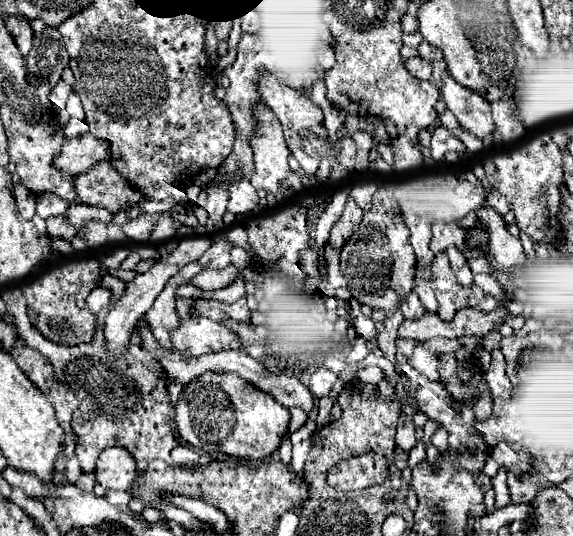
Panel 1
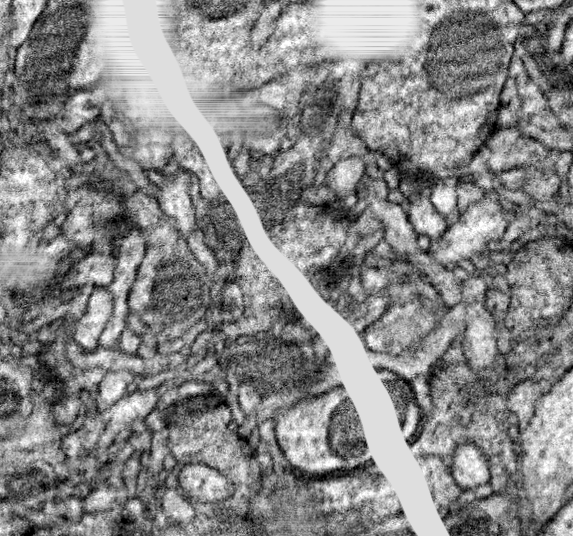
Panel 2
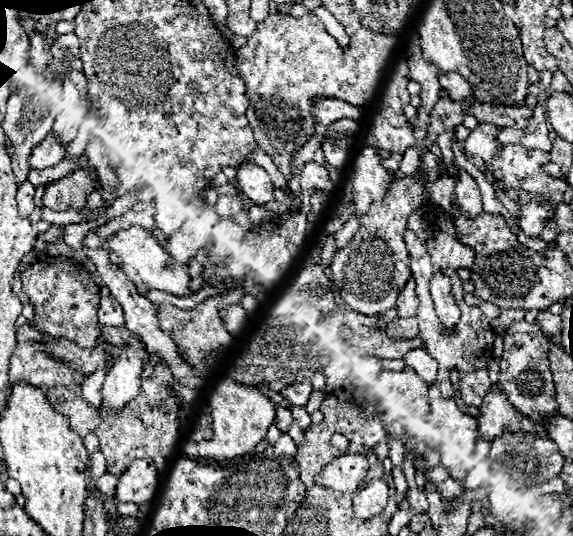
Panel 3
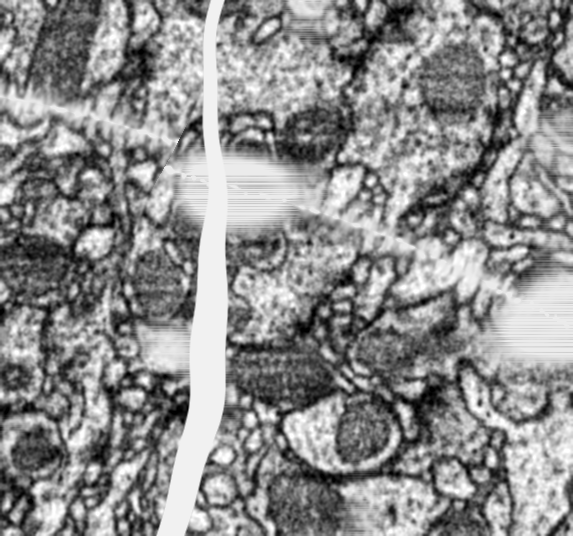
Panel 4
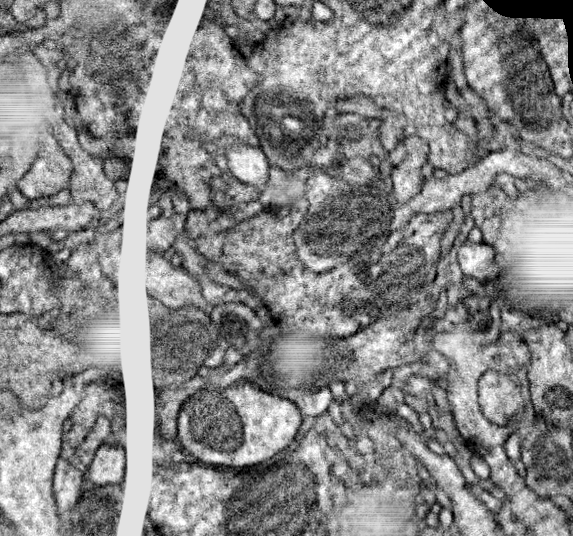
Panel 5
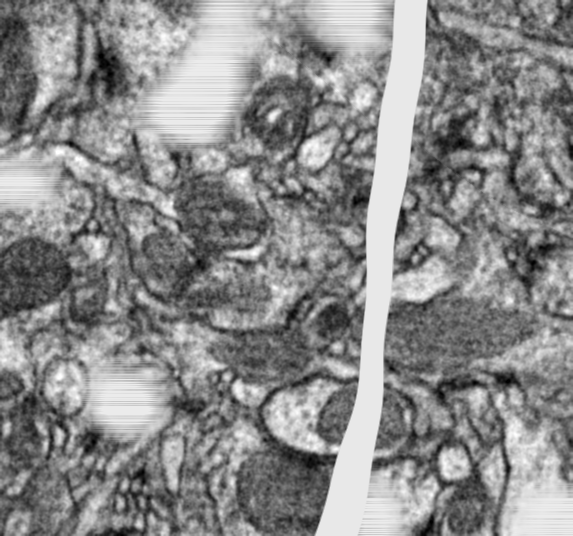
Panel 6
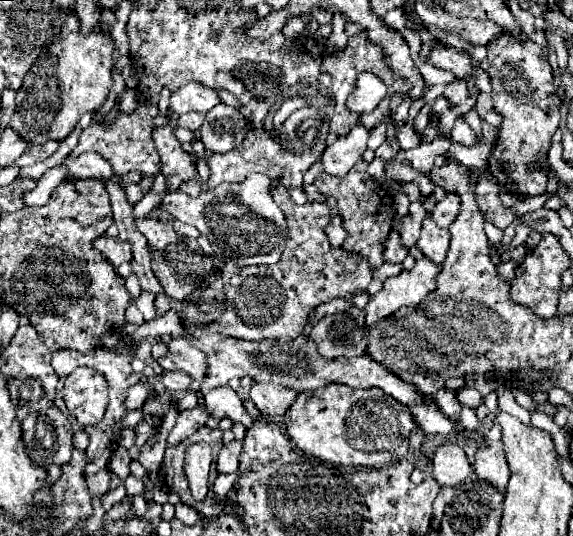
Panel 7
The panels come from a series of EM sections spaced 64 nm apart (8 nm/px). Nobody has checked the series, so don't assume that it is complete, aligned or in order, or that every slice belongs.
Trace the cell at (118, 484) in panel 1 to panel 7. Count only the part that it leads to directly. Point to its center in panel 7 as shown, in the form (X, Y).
(449, 466)

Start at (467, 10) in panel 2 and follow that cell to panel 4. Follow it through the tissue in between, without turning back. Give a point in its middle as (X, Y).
(423, 101)

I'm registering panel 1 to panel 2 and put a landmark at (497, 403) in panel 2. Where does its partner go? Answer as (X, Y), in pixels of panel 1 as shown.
(94, 404)

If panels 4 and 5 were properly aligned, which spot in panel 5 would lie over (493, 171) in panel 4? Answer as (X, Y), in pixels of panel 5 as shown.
(83, 152)

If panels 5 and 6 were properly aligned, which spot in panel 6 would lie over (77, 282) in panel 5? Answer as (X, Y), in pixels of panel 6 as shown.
(498, 284)

